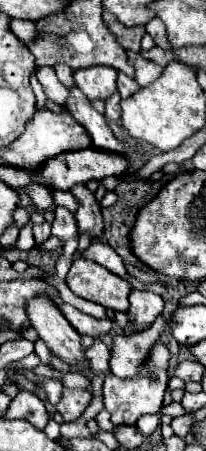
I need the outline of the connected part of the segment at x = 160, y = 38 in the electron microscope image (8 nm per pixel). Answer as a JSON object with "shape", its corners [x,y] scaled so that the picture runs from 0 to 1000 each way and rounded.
{"shape":[[[743,40],[743,44],[714,53],[714,71],[733,75],[733,84],[752,89],[762,102],[782,102],[782,106],[830,106],[830,98],[820,98],[820,89],[811,89],[801,58],[782,53],[772,40]]]}

